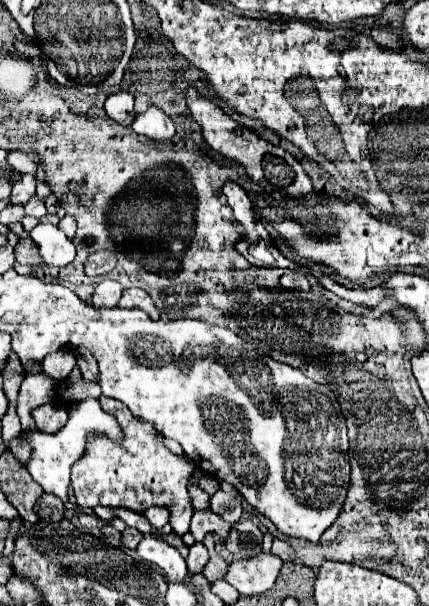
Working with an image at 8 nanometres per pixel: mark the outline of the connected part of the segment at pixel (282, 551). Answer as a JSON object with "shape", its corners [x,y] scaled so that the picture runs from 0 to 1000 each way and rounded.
{"shape":[[[639,889],[634,909],[639,909],[648,919],[657,919],[657,922],[681,922],[681,919],[685,919],[685,906],[681,906],[667,893],[653,893],[653,889]]]}

